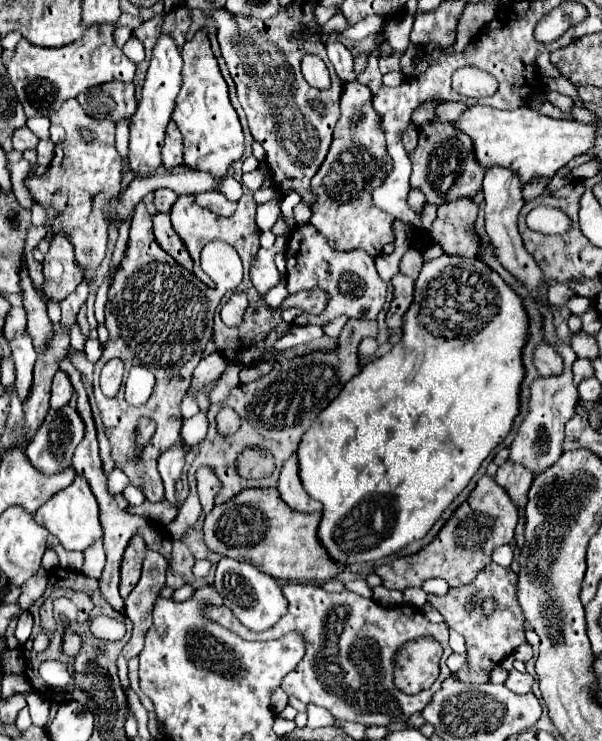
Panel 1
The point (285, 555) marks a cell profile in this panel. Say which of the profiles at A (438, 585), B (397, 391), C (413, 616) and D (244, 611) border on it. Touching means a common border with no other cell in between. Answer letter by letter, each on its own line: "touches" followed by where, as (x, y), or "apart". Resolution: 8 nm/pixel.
A: apart
B: touches (324, 547)
C: touches (301, 581)
D: touches (254, 567)

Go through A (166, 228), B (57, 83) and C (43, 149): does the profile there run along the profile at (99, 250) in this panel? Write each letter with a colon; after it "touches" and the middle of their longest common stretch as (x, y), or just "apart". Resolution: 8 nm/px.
A: apart
B: touches (62, 103)
C: touches (52, 157)

